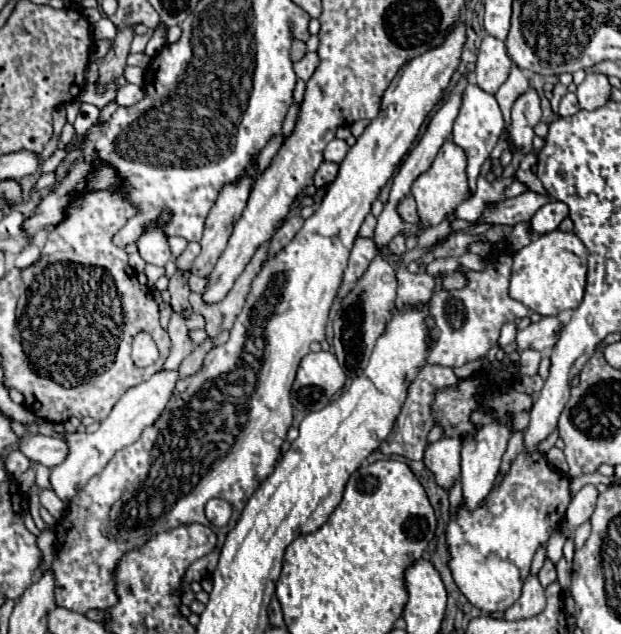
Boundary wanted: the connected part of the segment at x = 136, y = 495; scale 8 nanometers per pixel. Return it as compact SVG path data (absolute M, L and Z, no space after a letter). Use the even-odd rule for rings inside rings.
M457 21L455 27L447 31L447 39L439 47L429 49L423 55L417 55L397 71L395 79L391 81L391 85L383 95L379 115L365 127L363 135L349 149L345 161L339 167L337 179L331 183L317 211L305 221L305 225L293 237L291 243L287 243L275 257L263 263L261 271L251 283L251 291L245 299L245 305L237 315L235 325L231 327L229 341L221 347L213 347L205 355L203 367L195 375L179 379L173 397L167 403L161 417L151 427L147 427L135 443L117 451L113 459L107 463L107 467L99 475L91 477L83 487L83 491L79 491L79 495L71 499L67 513L61 521L65 535L59 535L59 525L57 525L57 553L51 567L55 577L55 603L59 607L77 613L87 613L89 609L95 607L113 607L117 603L115 567L119 567L123 555L139 549L153 535L181 525L201 523L213 527L205 517L203 509L209 499L219 497L231 503L233 517L225 527L213 527L217 535L217 547L213 553L197 559L187 569L183 577L183 587L191 585L193 581L199 583L213 575L227 533L235 527L245 503L261 485L261 481L273 473L281 457L281 445L285 443L287 431L293 421L293 407L291 407L289 393L295 381L297 367L301 359L311 351L309 345L321 343L325 339L327 315L333 299L339 293L343 271L347 267L349 251L353 247L357 231L365 215L371 213L371 203L377 199L385 183L393 177L401 159L417 139L419 129L427 119L429 111L433 111L433 107L441 101L443 91L447 89L453 73L461 63L461 51L467 39L465 31L467 31L465 21ZM119 543L129 543L133 547L117 549L115 545Z

